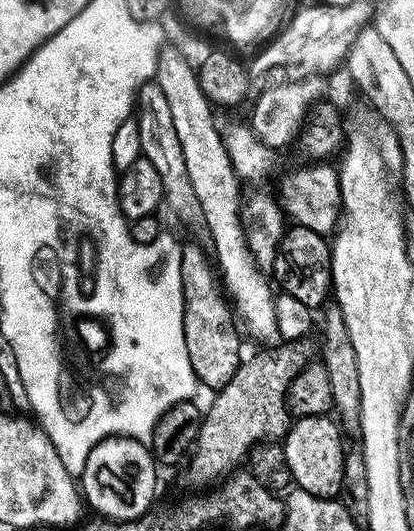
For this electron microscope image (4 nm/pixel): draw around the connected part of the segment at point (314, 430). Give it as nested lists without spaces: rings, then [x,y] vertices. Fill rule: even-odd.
[[[328,414],[294,418],[288,424],[283,436],[285,464],[289,470],[290,480],[300,490],[320,499],[340,496],[347,454],[347,448],[341,444],[341,435],[343,436],[343,431],[338,420]]]

